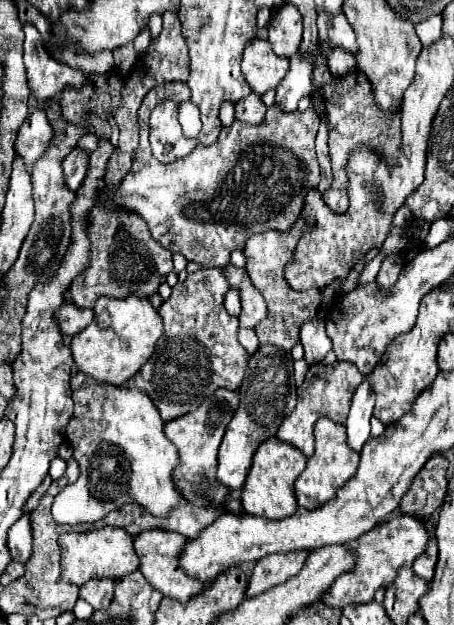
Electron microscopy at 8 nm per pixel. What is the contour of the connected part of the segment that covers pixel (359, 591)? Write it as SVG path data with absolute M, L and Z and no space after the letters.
M409 514L387 518L379 526L375 526L375 530L371 530L371 534L363 534L361 542L349 542L351 548L357 550L357 566L355 566L357 570L341 574L335 580L335 586L331 586L329 594L325 594L323 602L331 604L331 606L339 606L339 608L371 602L373 594L379 588L391 586L391 582L395 582L399 570L403 566L411 566L413 560L425 552L429 540L431 540L431 532L429 532L425 520L421 520L417 516L409 516Z

